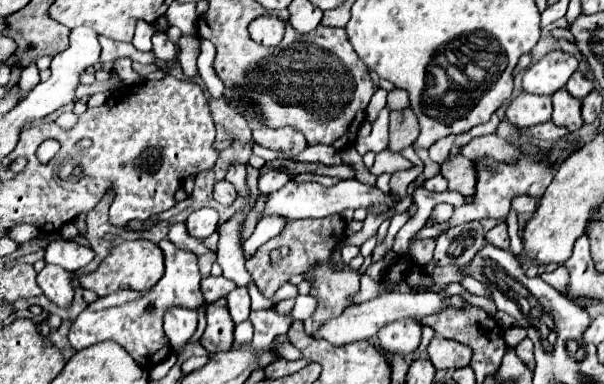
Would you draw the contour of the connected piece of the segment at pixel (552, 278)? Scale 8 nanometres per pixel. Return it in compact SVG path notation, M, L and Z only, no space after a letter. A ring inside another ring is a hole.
M558 266L554 272L542 272L540 276L542 276L544 282L548 282L548 284L554 286L554 288L558 288L560 292L564 292L564 288L566 288L566 284L568 284L566 268L564 268L564 266Z

